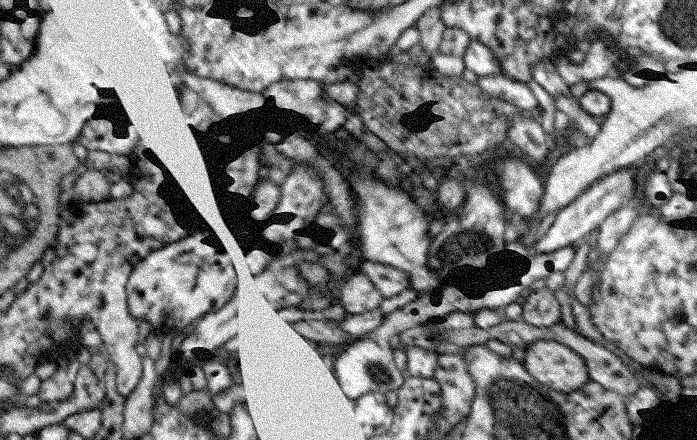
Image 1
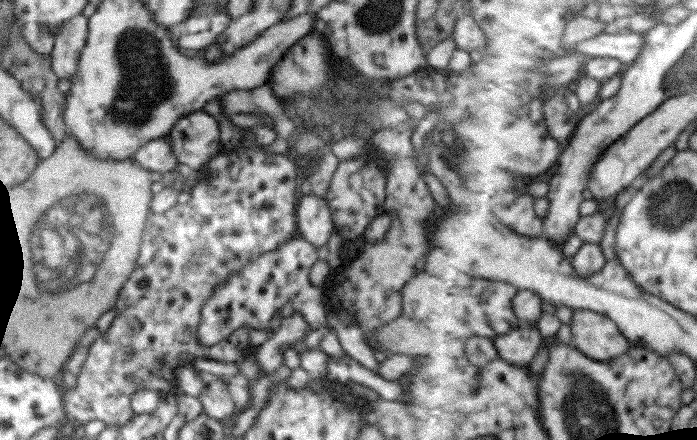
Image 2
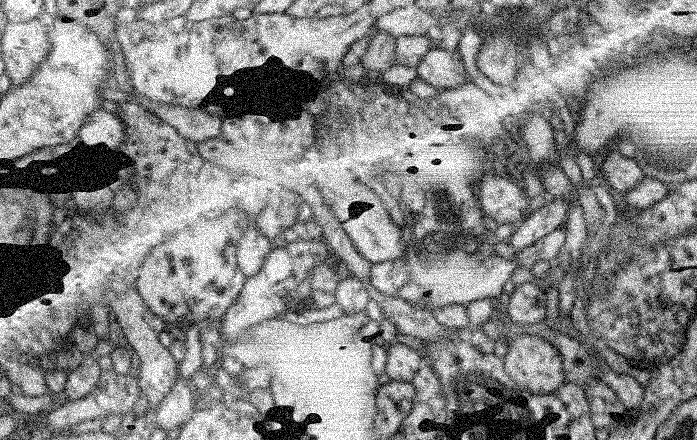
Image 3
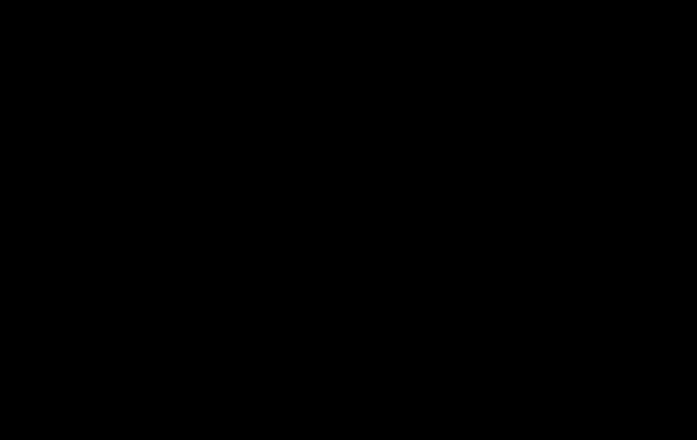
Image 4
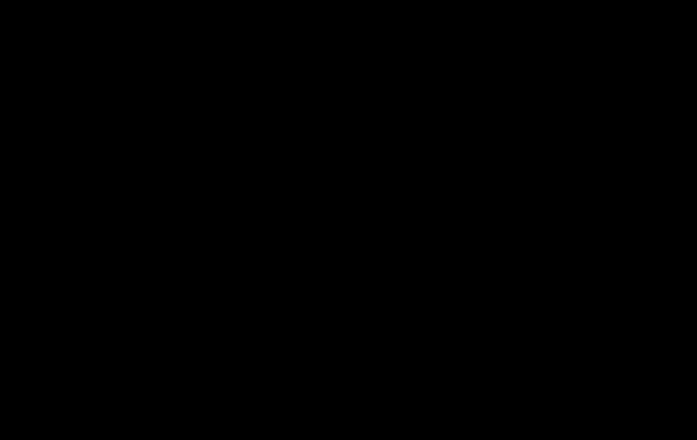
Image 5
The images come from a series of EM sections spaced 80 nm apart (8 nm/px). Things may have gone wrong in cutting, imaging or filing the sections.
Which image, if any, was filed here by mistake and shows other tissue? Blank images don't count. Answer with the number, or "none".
none

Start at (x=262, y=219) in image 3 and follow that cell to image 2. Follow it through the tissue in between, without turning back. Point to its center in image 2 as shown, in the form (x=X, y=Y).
(x=358, y=193)

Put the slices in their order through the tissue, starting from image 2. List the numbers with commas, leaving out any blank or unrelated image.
2, 1, 3

